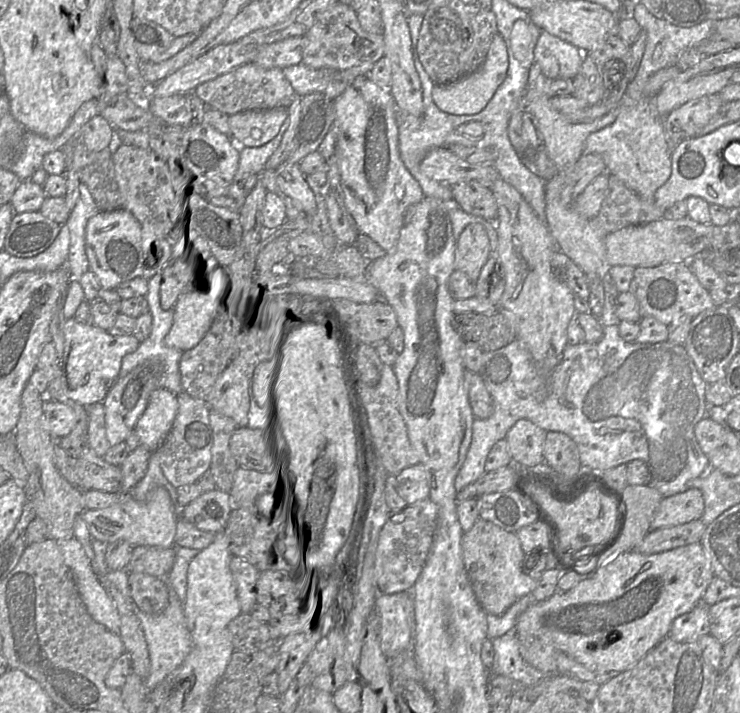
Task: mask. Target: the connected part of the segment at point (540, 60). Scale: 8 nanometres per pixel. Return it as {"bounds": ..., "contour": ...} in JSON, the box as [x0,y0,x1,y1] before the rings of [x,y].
{"bounds":[534,30,583,79],"contour":[[[541,30],[534,47],[534,62],[551,79],[573,79],[583,60],[583,52],[547,31]]]}

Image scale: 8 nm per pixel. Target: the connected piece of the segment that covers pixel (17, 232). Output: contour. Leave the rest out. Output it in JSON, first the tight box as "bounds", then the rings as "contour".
{"bounds":[4,211,61,257],"contour":[[[39,211],[14,214],[6,233],[4,249],[16,257],[32,257],[47,249],[61,225]]]}

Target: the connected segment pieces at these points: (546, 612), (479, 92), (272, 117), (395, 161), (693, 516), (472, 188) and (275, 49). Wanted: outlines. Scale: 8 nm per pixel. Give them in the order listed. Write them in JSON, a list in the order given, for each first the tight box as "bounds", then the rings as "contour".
[{"bounds":[514,543,715,676],"contour":[[[693,543],[652,555],[644,555],[636,550],[626,551],[622,554],[615,555],[612,559],[599,567],[595,572],[588,574],[587,579],[581,581],[571,590],[567,592],[557,591],[553,596],[546,600],[533,603],[528,609],[519,615],[514,631],[517,637],[535,636],[543,640],[550,640],[560,652],[572,657],[578,663],[602,673],[615,673],[615,676],[618,673],[622,673],[625,670],[632,668],[641,659],[643,659],[653,647],[667,637],[673,621],[678,616],[692,611],[697,605],[702,603],[702,596],[714,576],[715,575],[711,566],[711,562],[707,557],[701,543]]]},{"bounds":[432,33,508,115],"contour":[[[499,33],[492,39],[483,64],[473,73],[449,84],[434,84],[432,100],[435,106],[449,115],[474,115],[481,112],[504,81],[508,70],[506,45]]]},{"bounds":[229,108,287,148],"contour":[[[287,108],[242,111],[229,116],[231,139],[240,148],[259,148],[273,140],[284,121]]]},{"bounds":[333,76,424,253],"contour":[[[359,76],[333,101],[335,152],[349,222],[358,234],[372,239],[386,253],[392,251],[404,225],[405,213],[424,194],[401,160],[396,105],[389,89]]]},{"bounds":[651,487,704,530],"contour":[[[697,487],[670,497],[664,497],[651,522],[651,530],[682,525],[701,519],[704,497]]]},{"bounds":[450,181,497,221],"contour":[[[468,181],[450,186],[453,201],[466,213],[487,221],[497,218],[497,206],[491,189],[477,181]]]},{"bounds":[252,37,303,69],"contour":[[[290,37],[264,46],[255,55],[252,63],[263,68],[283,69],[302,63],[303,37]]]}]

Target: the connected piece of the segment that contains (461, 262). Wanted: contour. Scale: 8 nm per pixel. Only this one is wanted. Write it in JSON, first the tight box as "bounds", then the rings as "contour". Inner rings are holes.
{"bounds":[455,224,491,282],"contour":[[[481,224],[468,225],[456,243],[455,270],[476,282],[480,271],[491,256],[489,238]]]}

